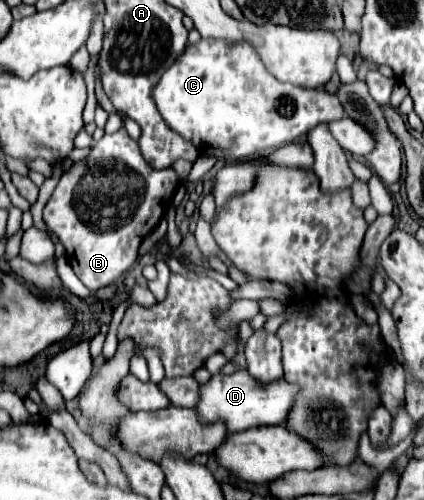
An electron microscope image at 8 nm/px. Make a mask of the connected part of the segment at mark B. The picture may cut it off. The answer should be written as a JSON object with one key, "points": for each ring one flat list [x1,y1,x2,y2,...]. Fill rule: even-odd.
{"points":[[120,128,114,134,104,134,82,162,76,162,70,172,62,174,52,198,44,206,44,222,52,232,56,232,56,236,64,244,66,258,80,282,96,292,118,280,126,270,130,270,130,266,138,258,140,242,158,226,178,186,178,174,172,168,154,170,146,166,146,160,138,150,138,142,134,142,128,132]]}

